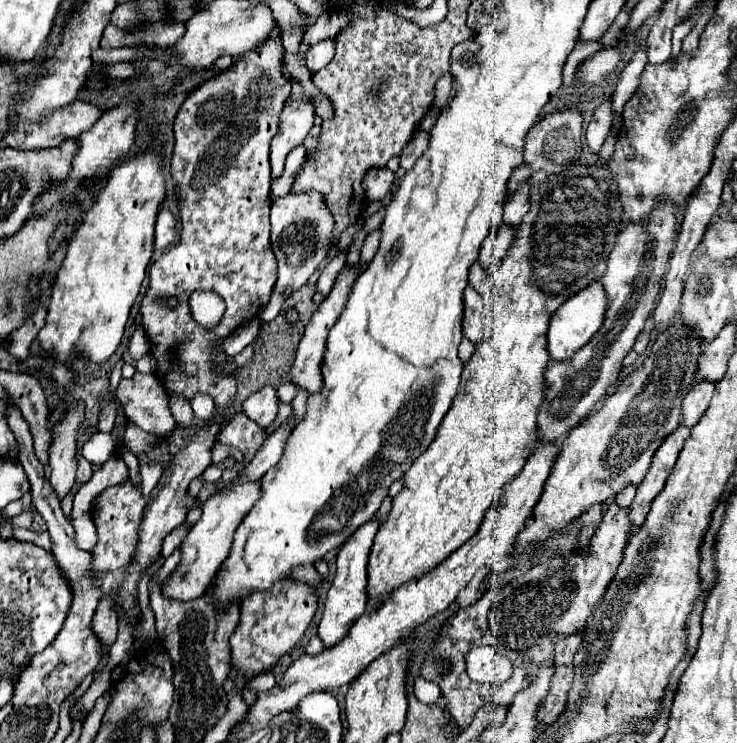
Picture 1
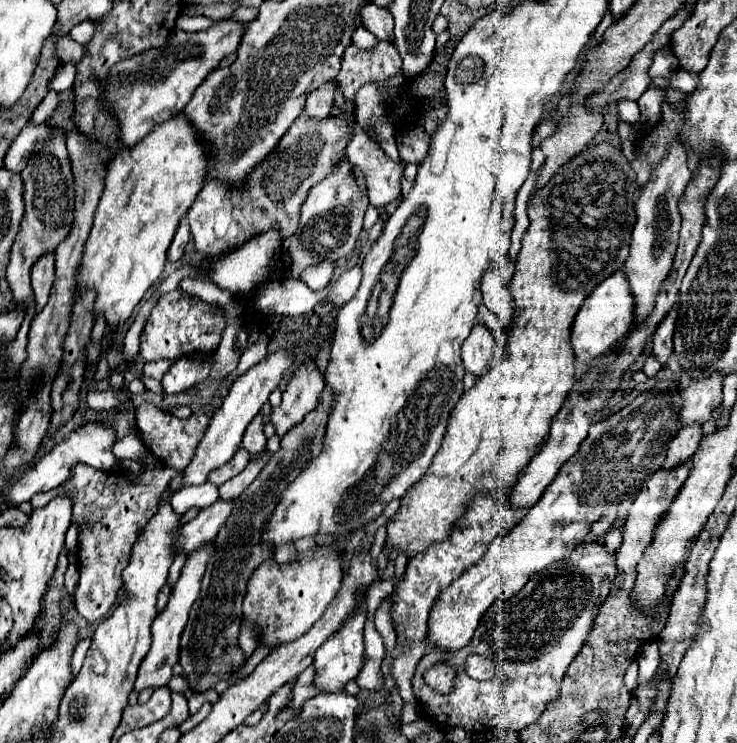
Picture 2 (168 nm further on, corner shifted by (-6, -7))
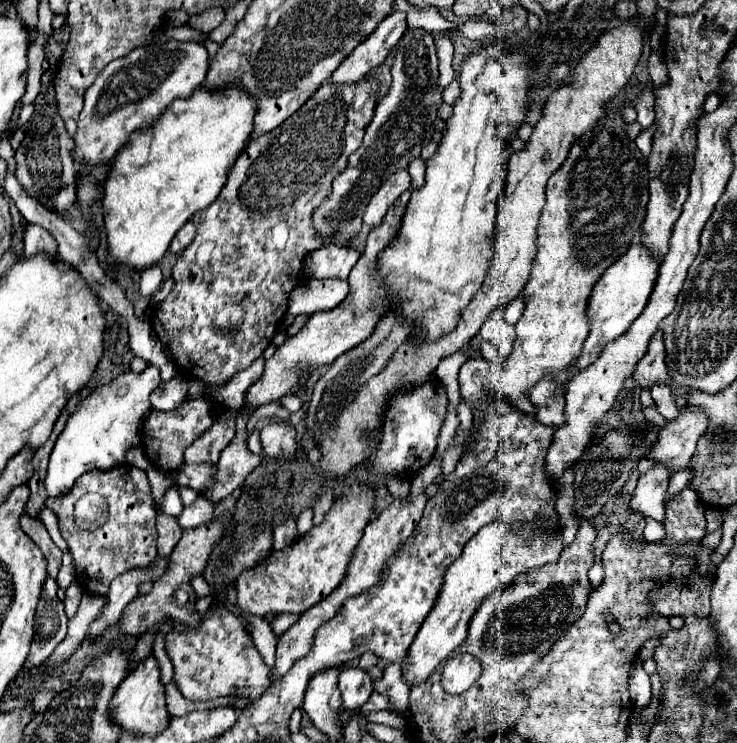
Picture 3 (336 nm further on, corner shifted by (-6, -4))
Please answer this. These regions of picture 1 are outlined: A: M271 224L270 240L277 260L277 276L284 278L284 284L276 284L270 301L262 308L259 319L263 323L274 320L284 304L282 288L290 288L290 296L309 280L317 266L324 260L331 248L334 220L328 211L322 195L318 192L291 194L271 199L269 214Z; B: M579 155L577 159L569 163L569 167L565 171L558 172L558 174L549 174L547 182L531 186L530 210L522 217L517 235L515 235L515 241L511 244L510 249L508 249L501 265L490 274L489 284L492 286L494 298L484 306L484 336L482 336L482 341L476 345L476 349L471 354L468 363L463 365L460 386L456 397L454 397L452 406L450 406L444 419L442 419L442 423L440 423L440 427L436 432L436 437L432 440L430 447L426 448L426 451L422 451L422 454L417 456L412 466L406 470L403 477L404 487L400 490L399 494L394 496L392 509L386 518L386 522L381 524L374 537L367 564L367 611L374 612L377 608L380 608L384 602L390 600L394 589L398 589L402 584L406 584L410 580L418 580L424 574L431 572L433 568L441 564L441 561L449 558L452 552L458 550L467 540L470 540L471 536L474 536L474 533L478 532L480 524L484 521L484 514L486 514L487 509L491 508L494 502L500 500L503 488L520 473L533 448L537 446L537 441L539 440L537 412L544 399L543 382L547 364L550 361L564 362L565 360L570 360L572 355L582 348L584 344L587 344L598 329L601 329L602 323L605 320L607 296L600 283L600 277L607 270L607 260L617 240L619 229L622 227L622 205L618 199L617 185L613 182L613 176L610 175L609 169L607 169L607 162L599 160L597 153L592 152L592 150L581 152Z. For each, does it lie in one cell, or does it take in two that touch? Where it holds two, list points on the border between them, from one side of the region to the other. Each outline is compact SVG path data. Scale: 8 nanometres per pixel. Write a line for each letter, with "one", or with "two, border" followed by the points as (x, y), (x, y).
A: one
B: two, border (599, 281), (590, 282), (574, 293), (550, 316), (545, 337), (547, 354), (551, 360)

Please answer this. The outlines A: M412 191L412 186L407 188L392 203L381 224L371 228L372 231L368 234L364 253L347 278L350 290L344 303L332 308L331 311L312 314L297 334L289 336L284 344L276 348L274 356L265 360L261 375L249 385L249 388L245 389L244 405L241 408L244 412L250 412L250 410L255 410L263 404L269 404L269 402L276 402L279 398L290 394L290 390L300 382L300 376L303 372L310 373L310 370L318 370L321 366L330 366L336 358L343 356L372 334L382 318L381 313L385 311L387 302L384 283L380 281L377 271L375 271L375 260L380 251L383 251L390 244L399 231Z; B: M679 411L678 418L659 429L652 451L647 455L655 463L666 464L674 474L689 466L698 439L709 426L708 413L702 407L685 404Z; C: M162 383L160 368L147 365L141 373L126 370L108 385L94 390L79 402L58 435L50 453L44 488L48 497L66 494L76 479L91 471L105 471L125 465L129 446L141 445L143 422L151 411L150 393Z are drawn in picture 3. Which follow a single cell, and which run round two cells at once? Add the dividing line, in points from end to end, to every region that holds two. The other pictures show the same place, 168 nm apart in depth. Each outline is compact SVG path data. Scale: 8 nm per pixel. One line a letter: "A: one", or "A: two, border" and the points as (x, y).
A: one
B: one
C: one

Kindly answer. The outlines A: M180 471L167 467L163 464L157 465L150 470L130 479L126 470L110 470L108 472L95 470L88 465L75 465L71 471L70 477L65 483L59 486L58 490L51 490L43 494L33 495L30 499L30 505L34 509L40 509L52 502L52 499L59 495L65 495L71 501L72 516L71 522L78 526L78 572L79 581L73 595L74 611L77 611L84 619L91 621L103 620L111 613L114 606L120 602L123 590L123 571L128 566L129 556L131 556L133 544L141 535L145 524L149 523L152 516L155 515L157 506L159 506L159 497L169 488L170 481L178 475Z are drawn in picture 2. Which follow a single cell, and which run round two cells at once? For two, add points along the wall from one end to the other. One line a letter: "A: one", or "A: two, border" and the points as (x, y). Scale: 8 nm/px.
A: one

